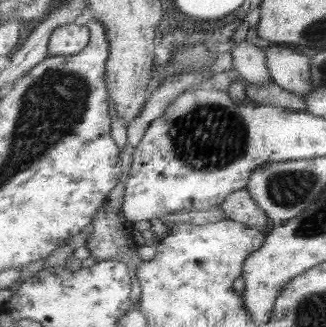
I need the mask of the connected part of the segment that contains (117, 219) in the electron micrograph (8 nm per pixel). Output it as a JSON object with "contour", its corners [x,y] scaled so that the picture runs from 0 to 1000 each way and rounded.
{"contour":[[[322,621],[279,691],[285,709],[264,758],[294,804],[340,795],[387,804],[411,789],[417,820],[433,813],[436,798],[417,777],[423,752],[408,740],[408,685],[383,667],[374,630],[365,648]]]}

